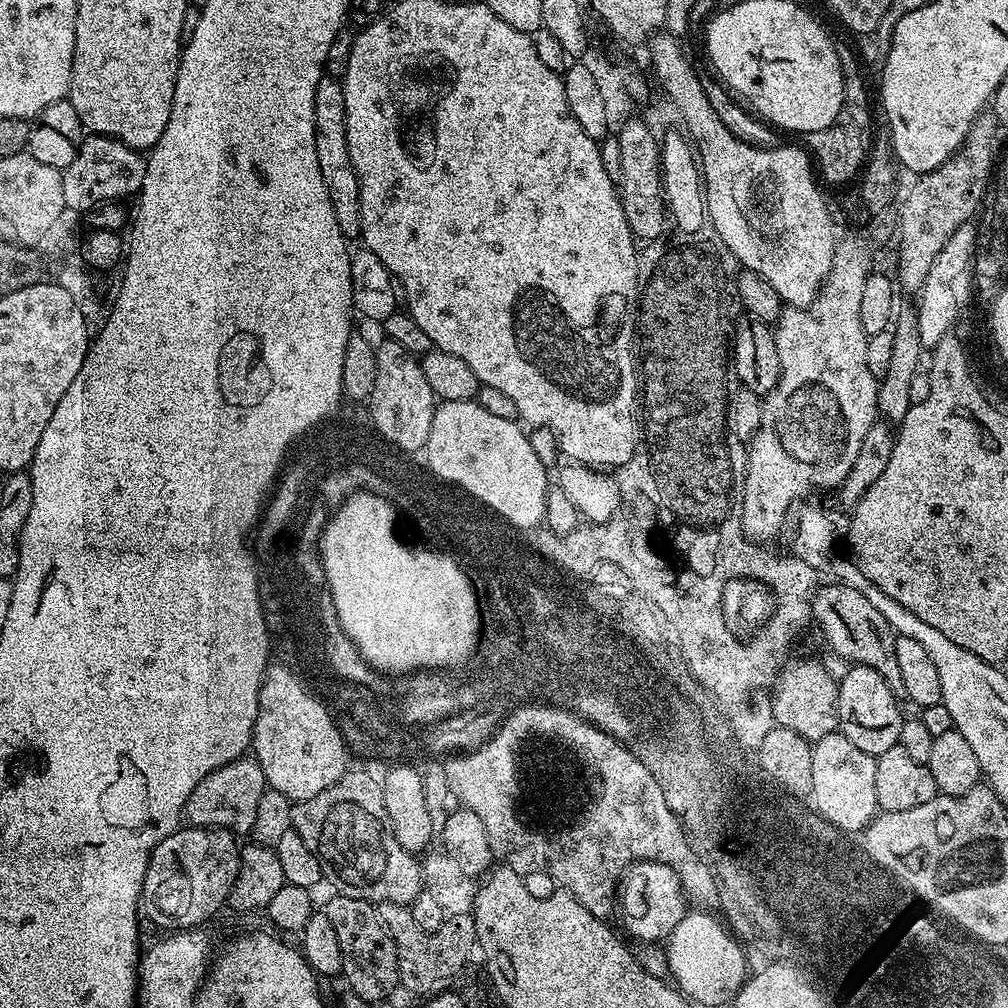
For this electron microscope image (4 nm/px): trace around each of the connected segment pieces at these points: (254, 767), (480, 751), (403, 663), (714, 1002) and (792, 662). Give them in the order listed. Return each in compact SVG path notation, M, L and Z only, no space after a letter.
M241 758L206 774L206 778L202 778L198 786L194 786L194 794L190 794L182 816L189 825L198 828L225 828L233 834L248 834L254 826L258 798L262 798L265 790L260 765L255 759Z
M541 702L516 707L480 748L452 755L448 780L452 780L452 788L460 792L463 800L468 800L468 804L487 817L489 831L495 836L503 835L503 827L508 824L517 822L518 827L525 828L530 822L536 822L536 826L540 824L536 838L542 834L542 838L552 838L552 846L572 846L572 862L582 862L582 888L578 886L572 896L582 902L590 914L601 918L608 918L611 912L613 915L614 893L618 888L616 848L628 862L656 860L669 864L680 875L680 884L689 901L713 899L710 873L689 846L680 819L666 804L654 775L627 745L565 708Z
M356 491L354 498L340 505L332 518L332 528L321 539L320 560L328 567L337 622L369 667L379 673L402 677L421 670L459 669L477 650L476 643L481 638L482 606L476 597L477 585L456 572L456 564L426 554L409 554L408 548L392 537L389 509L388 500L383 497Z
M704 912L685 913L669 936L666 947L668 966L677 988L697 1005L725 1007L735 999L747 979L748 969L743 945L717 920Z
M789 659L783 665L774 691L776 701L770 707L773 721L781 723L794 734L802 734L810 742L820 740L826 734L837 731L836 703L838 702L838 680L831 676L816 660Z

